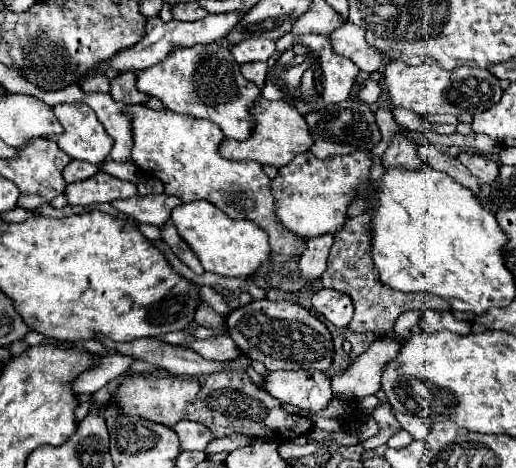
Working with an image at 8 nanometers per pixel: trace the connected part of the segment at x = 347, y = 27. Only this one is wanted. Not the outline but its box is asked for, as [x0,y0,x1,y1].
[329,22,385,72]

